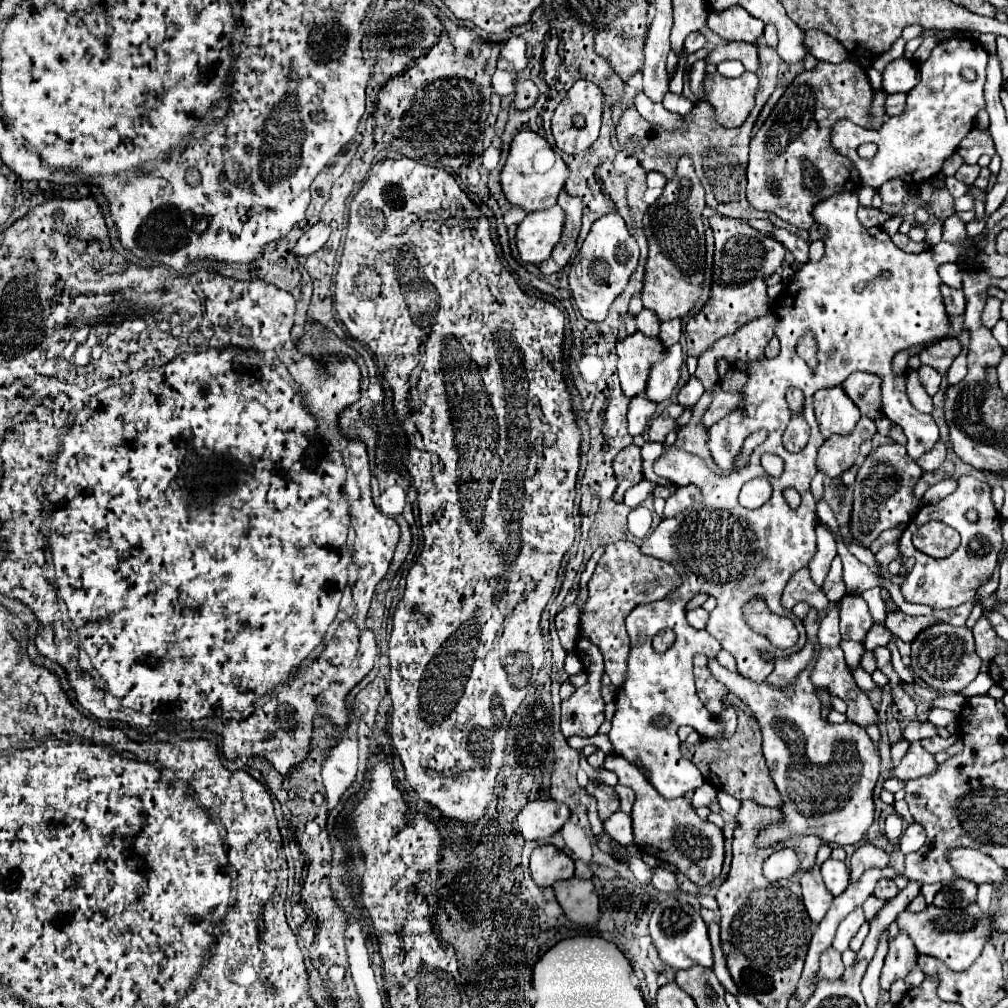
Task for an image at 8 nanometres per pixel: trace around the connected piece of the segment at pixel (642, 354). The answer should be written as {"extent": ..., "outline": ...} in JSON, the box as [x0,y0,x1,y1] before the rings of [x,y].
{"extent":[616,331,666,397],"outline":[[[640,331],[618,341],[616,351],[622,391],[628,397],[636,397],[646,389],[652,363],[666,357],[666,347],[658,343],[658,337],[646,337]]]}

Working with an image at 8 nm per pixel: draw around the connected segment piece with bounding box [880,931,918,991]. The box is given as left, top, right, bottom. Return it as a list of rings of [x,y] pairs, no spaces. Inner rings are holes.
[[[900,931],[888,947],[884,969],[880,975],[880,989],[888,991],[896,979],[906,979],[906,975],[916,967],[916,959],[918,953],[914,943],[910,941],[910,937],[906,937],[906,933]]]

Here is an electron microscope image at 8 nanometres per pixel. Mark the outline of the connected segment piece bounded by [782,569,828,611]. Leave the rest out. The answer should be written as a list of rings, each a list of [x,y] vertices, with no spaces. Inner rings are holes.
[[[802,569],[802,571],[794,573],[792,579],[788,581],[786,589],[784,589],[784,595],[782,595],[782,605],[786,609],[792,609],[800,601],[806,601],[808,605],[816,607],[818,611],[828,605],[828,599],[824,595],[824,591],[814,585],[808,569]]]

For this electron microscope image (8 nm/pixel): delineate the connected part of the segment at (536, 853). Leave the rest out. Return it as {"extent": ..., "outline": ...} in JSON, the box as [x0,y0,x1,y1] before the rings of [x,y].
{"extent":[530,845,574,887],"outline":[[[542,845],[542,847],[536,847],[532,851],[530,875],[538,887],[552,887],[556,881],[564,881],[564,879],[570,879],[574,875],[574,861],[564,851],[556,849],[554,845]]]}

